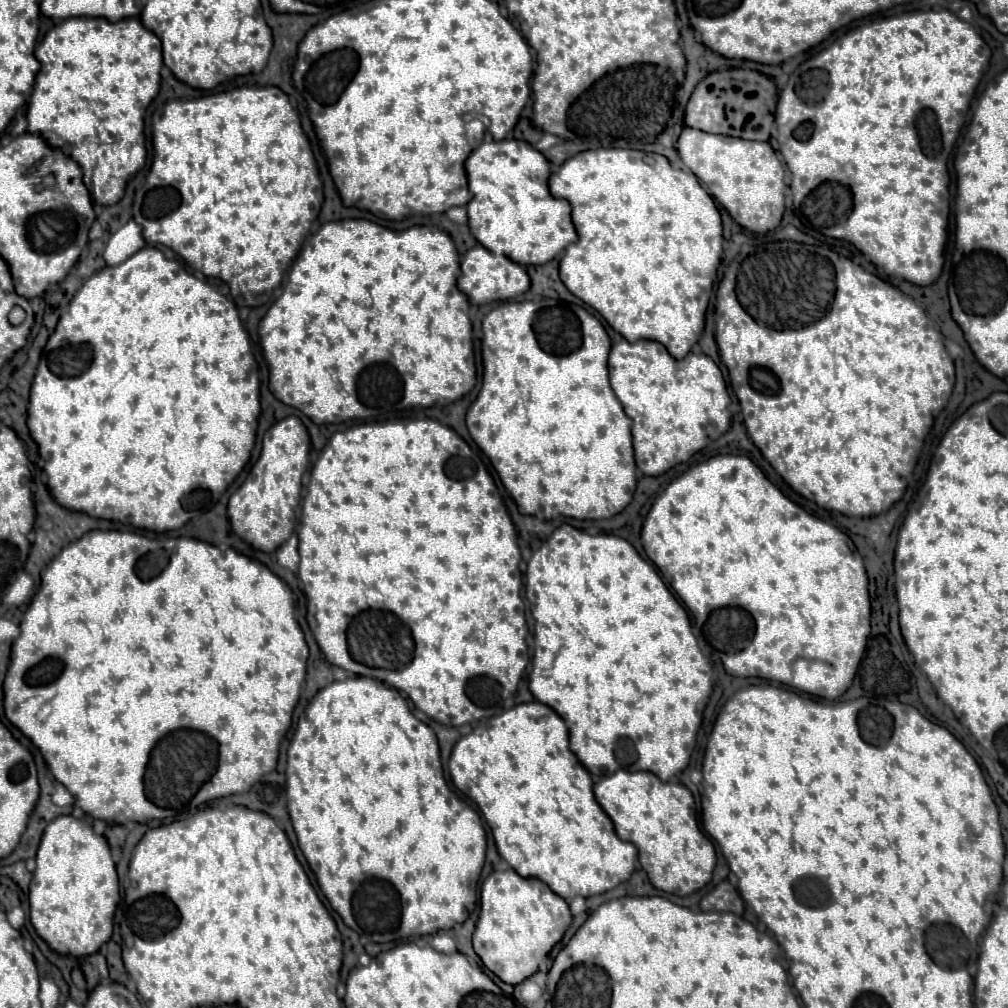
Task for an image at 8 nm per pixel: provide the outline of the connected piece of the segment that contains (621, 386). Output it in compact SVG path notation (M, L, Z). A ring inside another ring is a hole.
M614 330L610 339L610 384L632 420L636 466L644 476L660 476L672 470L728 430L730 396L722 372L712 358L690 352L678 366L678 360L674 360L658 342L626 342Z

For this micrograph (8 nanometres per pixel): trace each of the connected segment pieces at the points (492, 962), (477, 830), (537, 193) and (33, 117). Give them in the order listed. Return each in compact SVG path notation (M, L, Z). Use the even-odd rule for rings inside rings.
M514 870L492 872L480 888L480 918L472 936L482 964L506 984L520 984L538 970L540 960L562 940L572 916L564 898L536 878L522 878Z
M350 676L342 682L332 682L311 700L312 702L306 706L308 707L306 712L298 718L296 732L288 746L286 800L288 800L288 814L298 838L298 846L304 858L308 860L308 866L314 872L318 886L326 896L326 900L330 902L330 906L340 914L340 918L348 928L378 944L402 940L408 936L428 936L438 930L450 930L456 924L462 924L476 908L476 886L486 856L486 832L482 828L480 816L448 788L442 774L438 742L432 728L414 718L414 714L408 710L406 700L400 696L398 690L386 688L382 682L374 678Z
M486 138L466 160L466 176L472 200L468 202L468 226L474 238L490 252L502 254L520 266L540 266L558 256L568 244L576 242L576 230L570 218L570 204L552 198L548 192L548 160L524 140L494 142Z
M68 18L44 36L34 56L40 62L40 72L28 100L28 132L42 136L48 148L60 150L80 166L82 182L96 204L116 204L124 194L128 178L146 162L144 112L160 88L160 38L146 30L138 18L126 18L116 24L104 18Z

